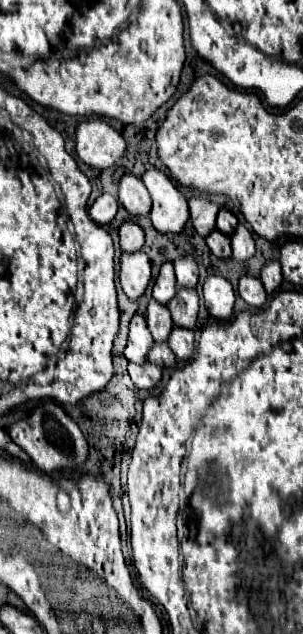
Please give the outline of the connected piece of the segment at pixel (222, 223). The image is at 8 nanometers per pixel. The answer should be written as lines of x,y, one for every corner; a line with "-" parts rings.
221,209
221,211
219,211
219,215
217,215
217,229
219,229
219,231
223,231
225,235
231,235
231,233
235,231
235,225
239,225
237,217
235,217
233,213
229,213
229,211

